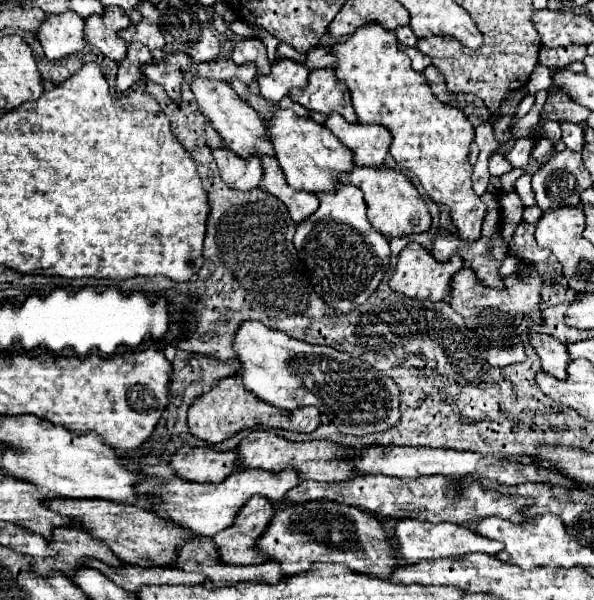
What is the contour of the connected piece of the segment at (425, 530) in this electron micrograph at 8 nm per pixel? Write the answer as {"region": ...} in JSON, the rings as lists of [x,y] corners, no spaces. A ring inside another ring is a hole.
{"region":[[[398,519],[394,527],[394,541],[396,541],[396,553],[406,563],[418,563],[424,559],[438,559],[438,557],[460,557],[466,553],[490,553],[496,555],[502,551],[498,541],[492,541],[488,537],[480,537],[474,531],[454,525],[454,523],[428,523],[428,521],[416,521],[416,519]]]}

